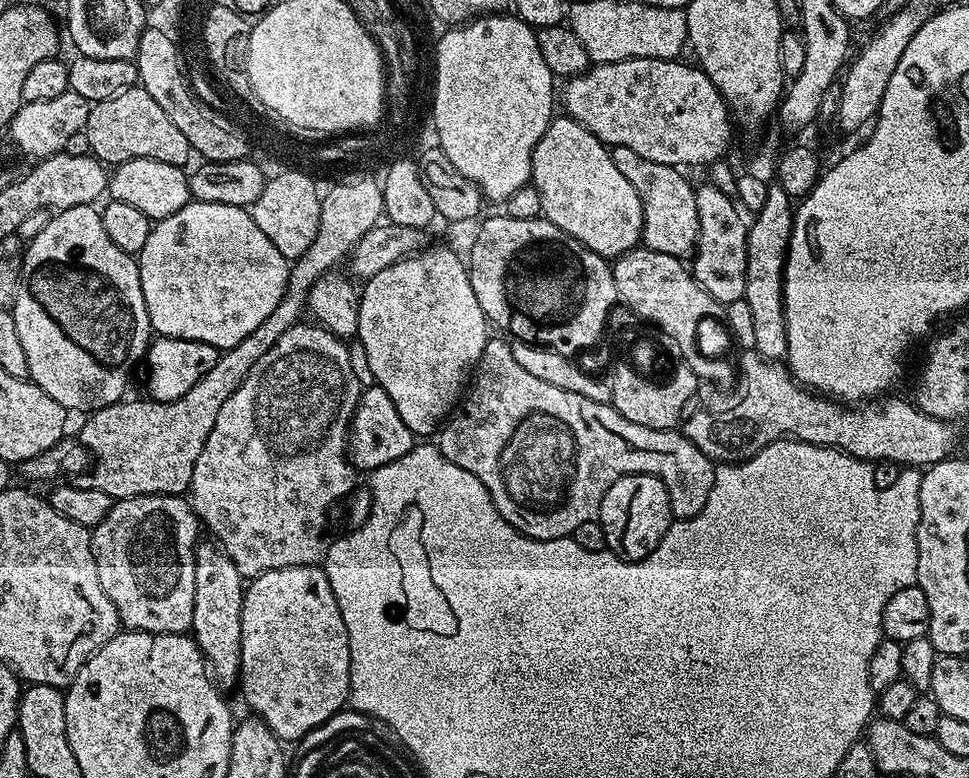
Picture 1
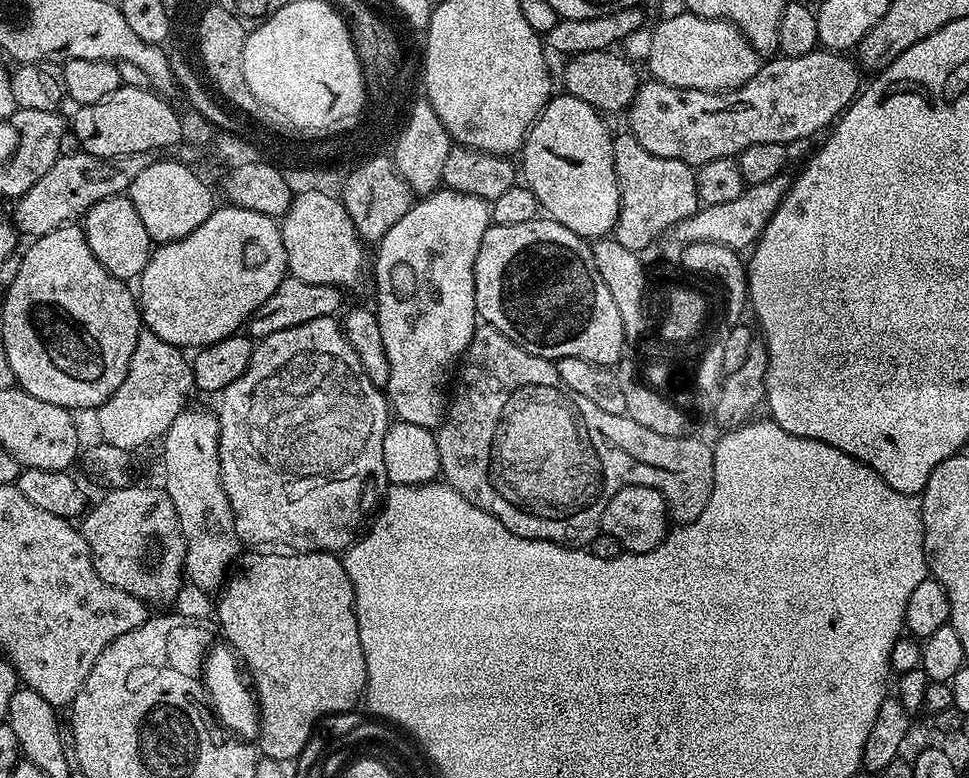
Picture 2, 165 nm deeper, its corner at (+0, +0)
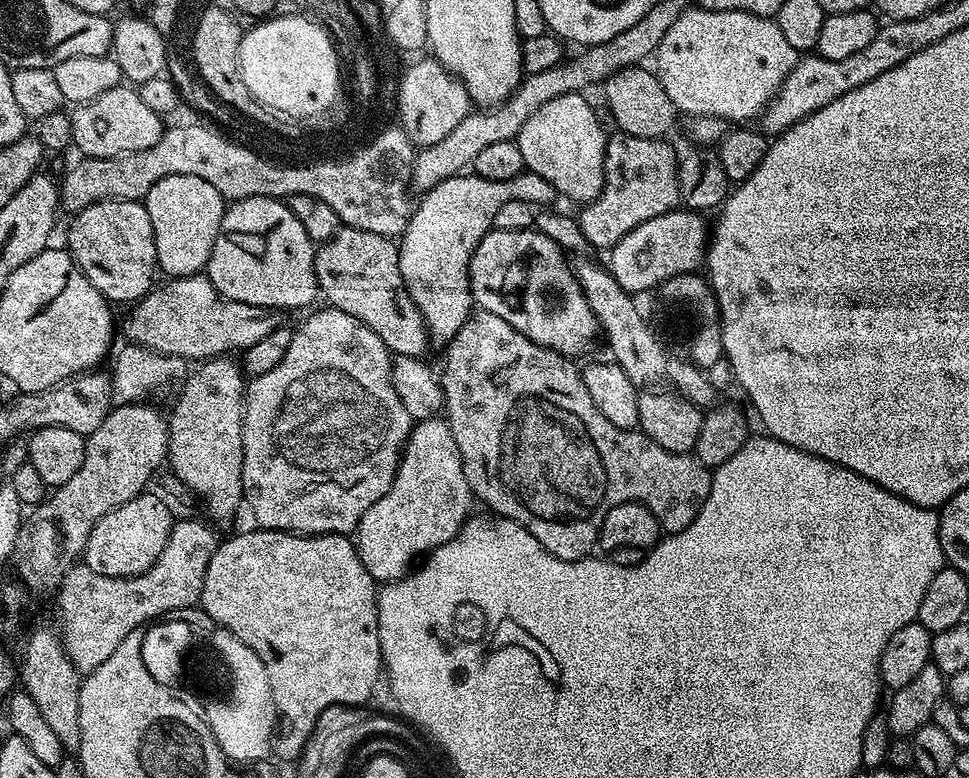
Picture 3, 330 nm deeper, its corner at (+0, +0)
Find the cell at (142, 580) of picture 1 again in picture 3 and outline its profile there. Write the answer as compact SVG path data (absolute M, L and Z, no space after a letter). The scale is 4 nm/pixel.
M148 495L130 498L130 502L122 502L122 506L110 510L110 514L103 518L98 518L98 526L90 530L90 538L82 557L83 564L94 570L94 574L106 574L110 578L137 576L158 562L158 554L166 550L174 515L172 516L166 501Z

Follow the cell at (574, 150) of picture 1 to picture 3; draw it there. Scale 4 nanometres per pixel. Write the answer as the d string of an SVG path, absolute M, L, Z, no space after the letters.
M575 92L546 102L542 110L526 118L526 126L522 126L515 139L518 150L522 150L525 169L542 174L557 194L563 199L565 196L568 200L577 200L580 206L597 200L604 185L606 131L586 97Z

